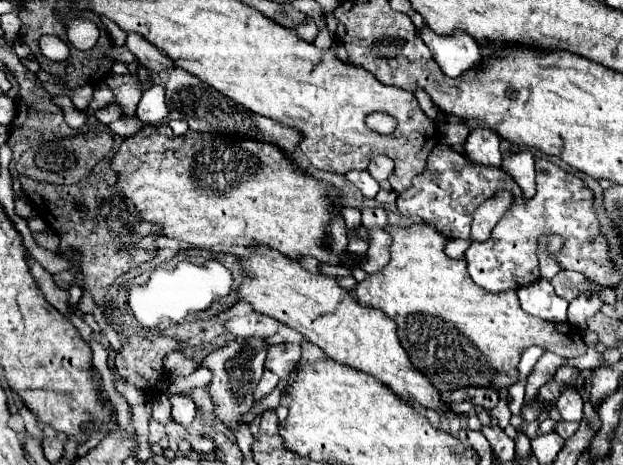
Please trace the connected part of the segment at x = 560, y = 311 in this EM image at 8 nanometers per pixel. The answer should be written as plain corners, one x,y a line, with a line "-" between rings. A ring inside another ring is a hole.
538,279
538,281
518,289
518,299
520,299
522,309
534,317
540,317
540,319
552,321
552,323
566,321
568,301
558,297
554,287
546,279

